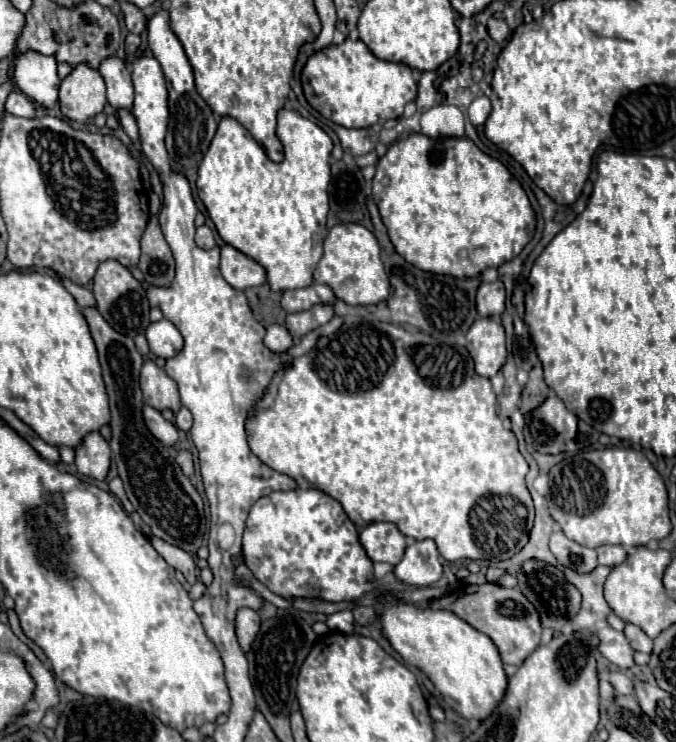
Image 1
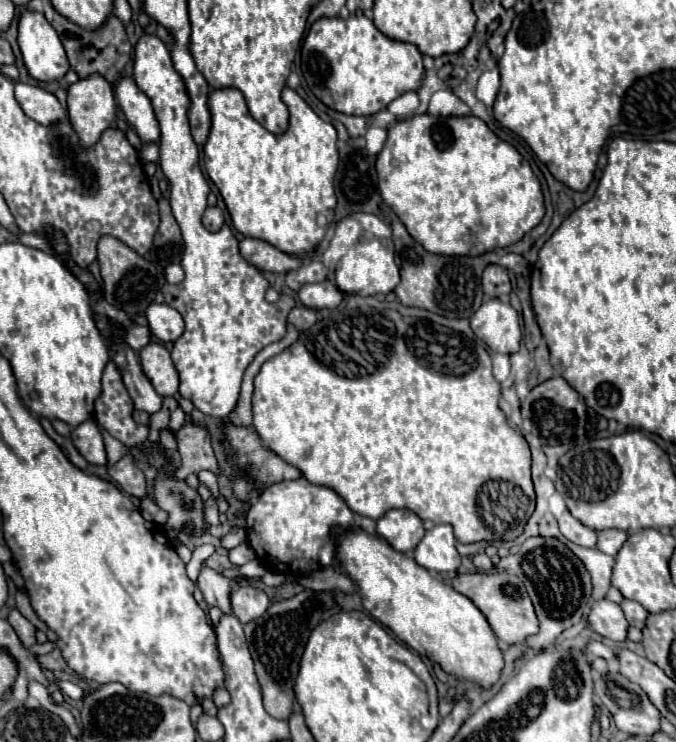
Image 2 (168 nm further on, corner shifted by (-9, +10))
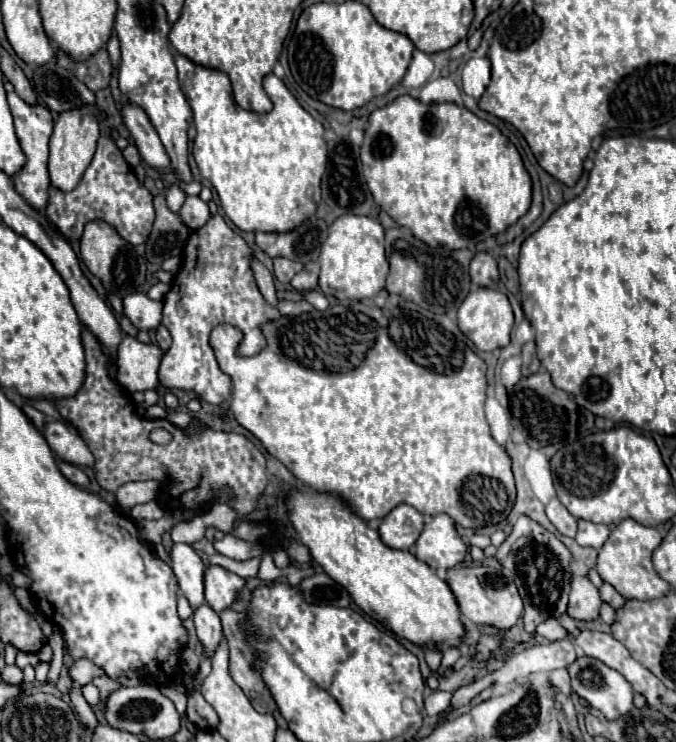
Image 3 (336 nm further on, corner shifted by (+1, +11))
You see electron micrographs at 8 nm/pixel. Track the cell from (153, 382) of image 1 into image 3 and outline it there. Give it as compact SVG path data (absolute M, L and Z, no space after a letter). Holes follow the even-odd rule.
M125 335L117 347L115 365L117 365L117 383L123 385L129 393L159 389L157 369L161 363L163 351L157 345L145 345L131 335Z

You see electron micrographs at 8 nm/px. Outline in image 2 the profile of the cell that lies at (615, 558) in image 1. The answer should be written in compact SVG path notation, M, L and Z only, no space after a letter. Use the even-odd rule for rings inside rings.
M601 530L601 532L597 532L597 536L599 536L597 548L609 556L615 556L619 552L619 548L623 546L623 542L629 538L627 532L623 532L623 530Z

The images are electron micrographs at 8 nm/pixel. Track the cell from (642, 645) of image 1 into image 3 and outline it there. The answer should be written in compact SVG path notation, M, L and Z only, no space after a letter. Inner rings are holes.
M603 583L603 585L599 587L599 595L601 595L601 599L607 601L613 609L619 609L621 605L625 605L625 599L623 599L609 583Z

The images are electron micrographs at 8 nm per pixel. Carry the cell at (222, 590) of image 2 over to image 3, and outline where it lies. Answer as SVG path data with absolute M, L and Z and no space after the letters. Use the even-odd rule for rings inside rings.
M201 605L201 609L195 611L193 621L197 639L203 645L203 657L213 657L219 641L223 639L219 615L213 609L209 609L209 605Z

